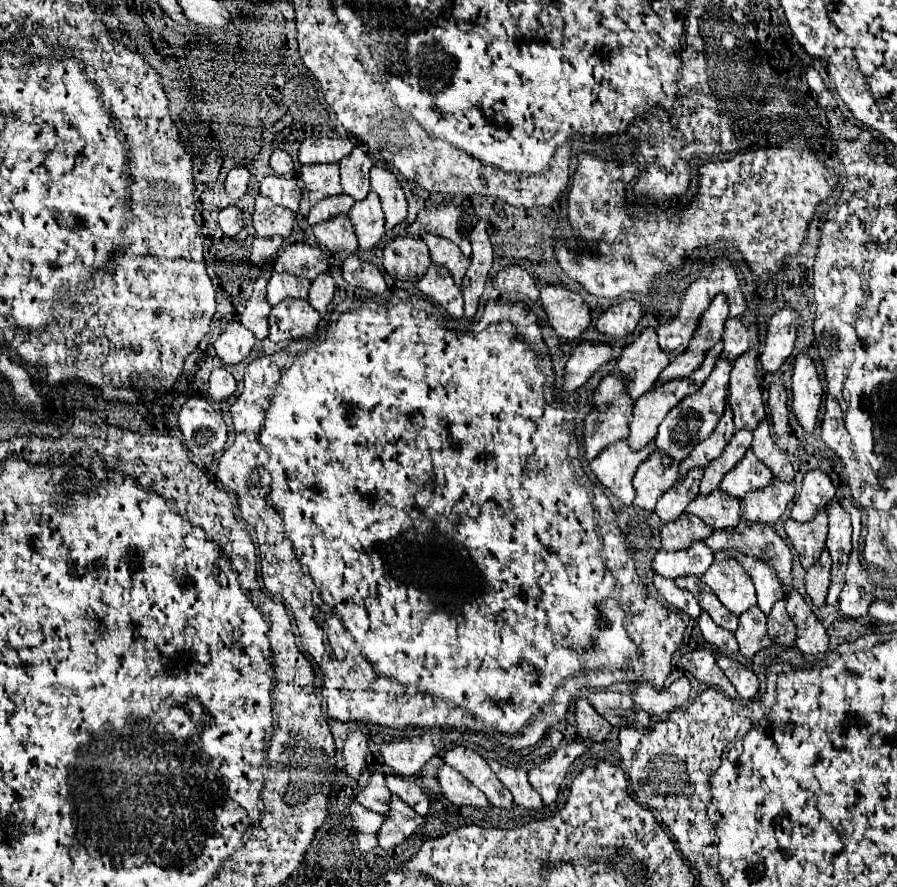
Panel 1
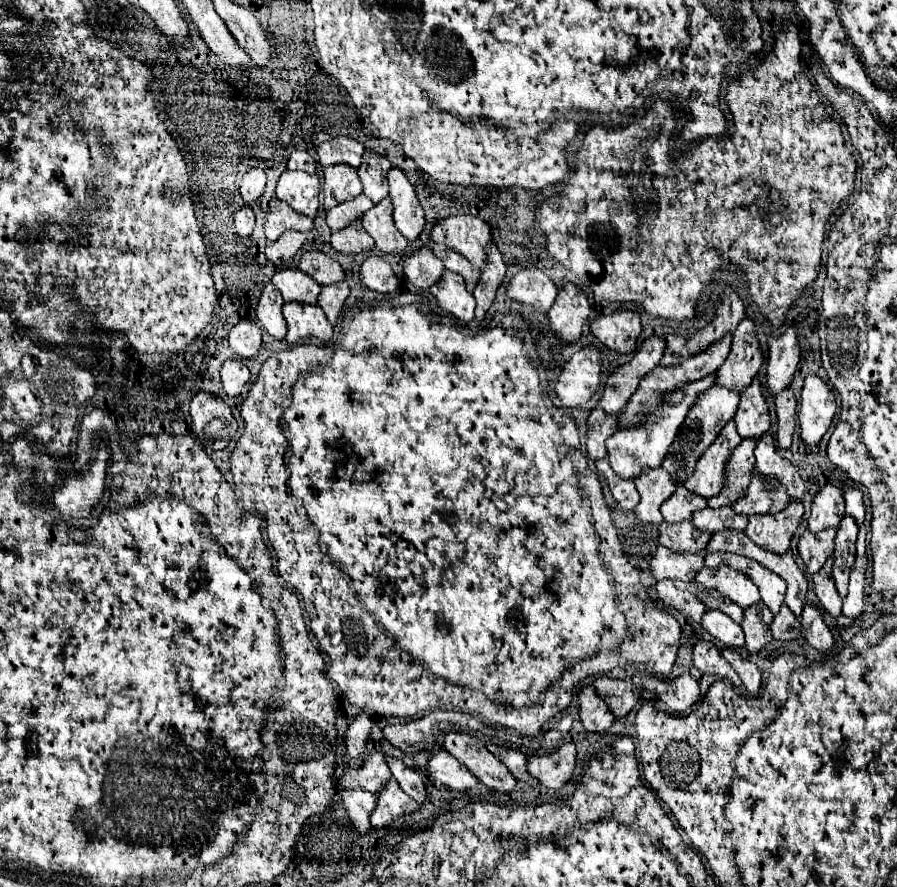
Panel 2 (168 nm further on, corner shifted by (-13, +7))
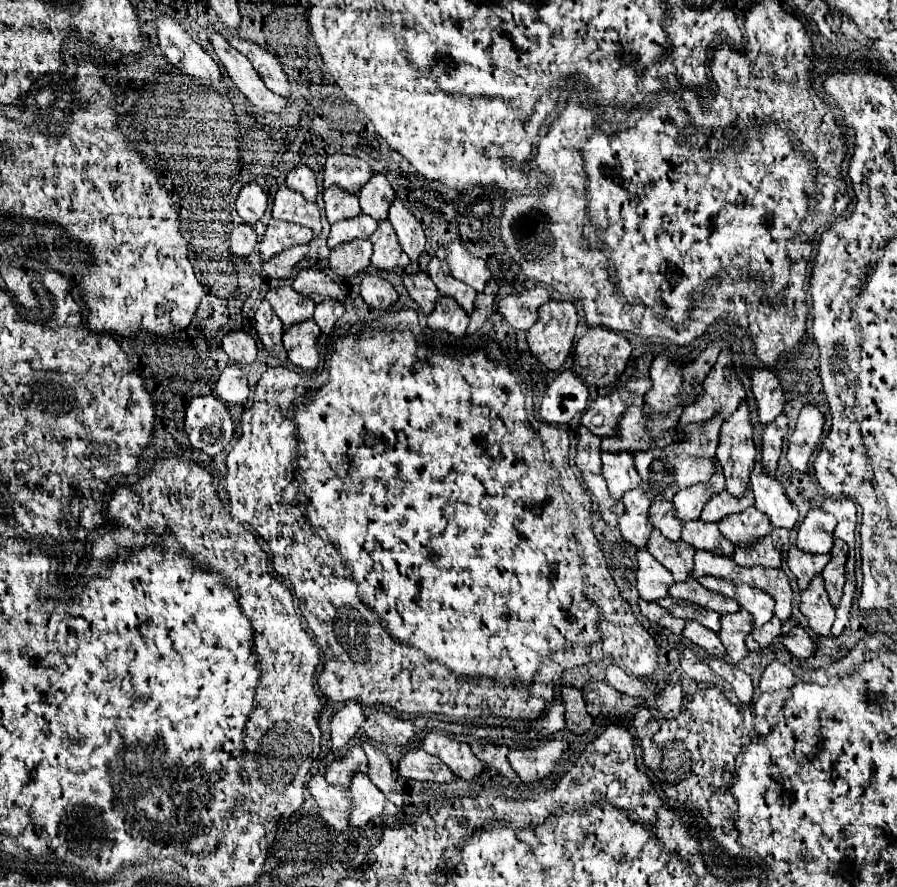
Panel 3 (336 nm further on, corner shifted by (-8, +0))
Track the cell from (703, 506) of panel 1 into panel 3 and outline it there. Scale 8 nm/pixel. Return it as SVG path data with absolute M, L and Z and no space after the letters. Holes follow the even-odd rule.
M702 520L686 522L682 528L682 540L696 550L708 550L718 556L732 556L734 544L730 544L718 530L718 524L708 524Z

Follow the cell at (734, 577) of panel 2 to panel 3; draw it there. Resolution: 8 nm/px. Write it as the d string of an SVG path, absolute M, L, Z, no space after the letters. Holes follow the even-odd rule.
M692 578L686 580L686 582L680 582L680 584L672 584L668 588L668 594L672 598L680 598L680 600L686 600L690 604L696 604L696 606L702 606L702 608L710 608L710 610L716 610L720 614L726 614L726 612L738 612L740 606L738 602L734 600L728 600L720 594L714 594L706 588L702 588L698 582L694 582Z

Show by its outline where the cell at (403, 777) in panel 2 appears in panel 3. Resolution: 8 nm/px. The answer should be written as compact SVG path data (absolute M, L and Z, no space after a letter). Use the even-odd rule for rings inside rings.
M368 742L362 744L362 750L368 756L368 778L376 784L376 788L382 790L382 794L392 804L396 804L398 808L402 808L402 804L404 804L404 788L398 784L396 770L390 764L388 756L382 750L370 746Z

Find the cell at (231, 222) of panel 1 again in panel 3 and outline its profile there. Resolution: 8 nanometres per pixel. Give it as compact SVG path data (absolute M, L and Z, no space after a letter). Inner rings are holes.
M242 224L232 232L230 238L230 252L238 258L248 258L256 246L256 232L252 226Z

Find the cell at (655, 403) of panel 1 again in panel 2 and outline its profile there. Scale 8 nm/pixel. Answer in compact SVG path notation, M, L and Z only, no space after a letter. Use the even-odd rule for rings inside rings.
M707 375L699 381L691 381L691 385L683 385L683 389L671 393L671 397L667 397L667 405L663 405L663 409L659 409L659 413L647 413L647 417L643 417L643 425L639 425L639 429L621 429L617 431L613 437L607 439L607 459L613 467L613 471L619 477L639 477L645 467L653 469L653 467L661 467L663 457L667 457L667 449L671 447L675 433L679 429L679 425L683 423L689 407L693 405L695 397L703 391L707 391L711 385L715 385L715 375Z

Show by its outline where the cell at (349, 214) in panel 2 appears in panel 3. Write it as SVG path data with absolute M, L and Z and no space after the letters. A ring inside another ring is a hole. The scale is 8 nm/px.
M360 214L350 220L342 220L338 224L332 224L330 236L328 236L328 248L334 250L342 244L348 244L358 238L370 238L378 228L378 222L370 218L368 214Z

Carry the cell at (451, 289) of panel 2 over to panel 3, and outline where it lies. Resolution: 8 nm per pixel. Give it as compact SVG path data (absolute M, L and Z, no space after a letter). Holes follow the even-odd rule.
M446 296L438 298L434 312L428 316L428 330L448 332L456 338L462 338L466 334L468 324L468 314L462 312L462 308L458 308L458 304Z

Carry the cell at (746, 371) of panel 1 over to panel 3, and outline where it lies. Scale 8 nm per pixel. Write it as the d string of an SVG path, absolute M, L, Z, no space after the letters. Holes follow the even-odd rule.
M742 402L740 408L728 420L724 420L716 460L720 462L726 478L724 490L736 498L746 496L750 472L756 464L756 448L752 442L752 424L746 402Z

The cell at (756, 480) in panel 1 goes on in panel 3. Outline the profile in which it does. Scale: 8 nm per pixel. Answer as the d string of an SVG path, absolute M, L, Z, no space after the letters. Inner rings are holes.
M748 508L746 512L726 516L718 524L718 528L734 546L754 546L758 540L772 532L770 520L756 508Z

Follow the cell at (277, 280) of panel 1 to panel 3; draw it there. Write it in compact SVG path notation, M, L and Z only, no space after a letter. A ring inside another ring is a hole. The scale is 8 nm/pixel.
M282 286L282 288L270 290L266 294L266 300L274 308L276 316L282 320L284 328L310 320L314 306L316 306L312 300L308 300L306 296L296 292L292 286Z

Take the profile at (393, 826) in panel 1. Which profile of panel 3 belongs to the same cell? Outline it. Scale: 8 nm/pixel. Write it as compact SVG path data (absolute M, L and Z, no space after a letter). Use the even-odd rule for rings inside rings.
M356 774L350 780L350 826L362 828L368 820L382 814L396 814L398 808L368 780L366 774Z

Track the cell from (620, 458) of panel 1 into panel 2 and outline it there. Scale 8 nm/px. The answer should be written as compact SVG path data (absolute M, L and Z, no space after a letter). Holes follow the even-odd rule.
M601 459L595 463L595 467L599 471L603 471L607 483L609 483L609 489L611 489L611 495L617 499L617 503L623 507L623 509L635 509L635 505L639 503L639 493L635 489L635 479L627 481L623 477L615 477L611 465L607 459Z

